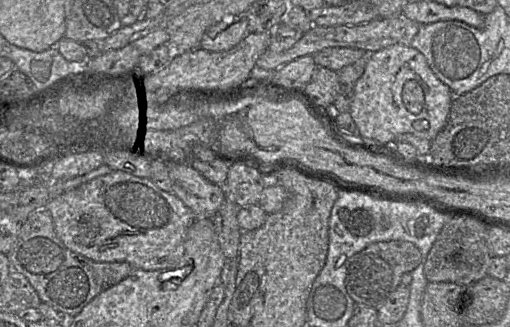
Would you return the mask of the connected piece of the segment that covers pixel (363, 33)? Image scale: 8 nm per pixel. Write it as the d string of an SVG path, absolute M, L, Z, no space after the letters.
M403 16L393 19L378 18L368 23L356 26L319 27L313 26L302 38L289 50L282 53L274 53L266 50L256 61L256 66L264 70L274 72L281 66L303 57L312 56L318 52L330 48L353 48L364 50L367 54L378 52L392 45L410 46L413 38L418 33L420 24Z

